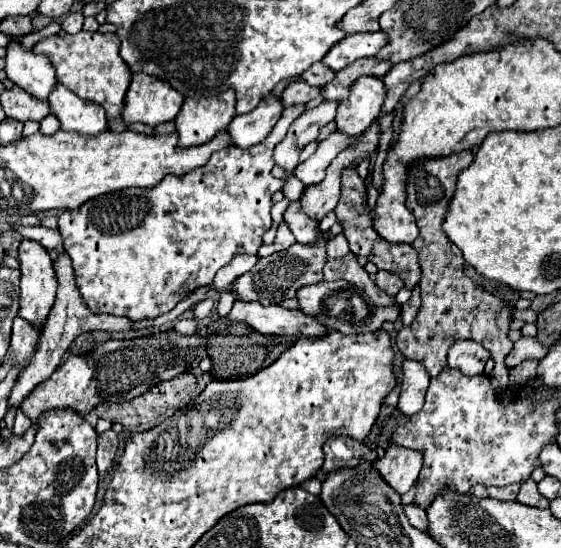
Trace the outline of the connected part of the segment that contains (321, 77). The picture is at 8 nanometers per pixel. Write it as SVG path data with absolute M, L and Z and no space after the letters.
M316 62L302 74L302 80L306 80L310 86L326 86L334 76L336 76L336 72L330 66Z

